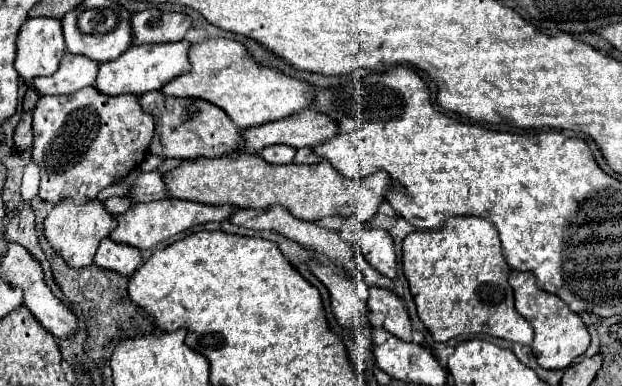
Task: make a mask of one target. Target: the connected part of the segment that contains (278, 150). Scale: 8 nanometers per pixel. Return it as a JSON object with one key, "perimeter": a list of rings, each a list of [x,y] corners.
{"perimeter":[[[271,145],[259,151],[259,155],[267,161],[267,163],[293,163],[295,157],[295,149],[289,145]]]}

